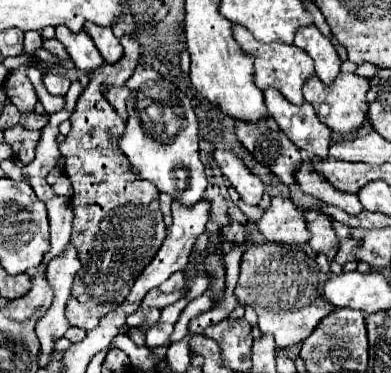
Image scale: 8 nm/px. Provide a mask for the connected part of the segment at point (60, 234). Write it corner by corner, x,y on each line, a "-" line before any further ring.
56,196
46,206
48,206
48,220
50,220
50,252
44,256
40,268
46,268
46,264
52,258
64,252
64,248
70,244
70,232
72,232
70,200

